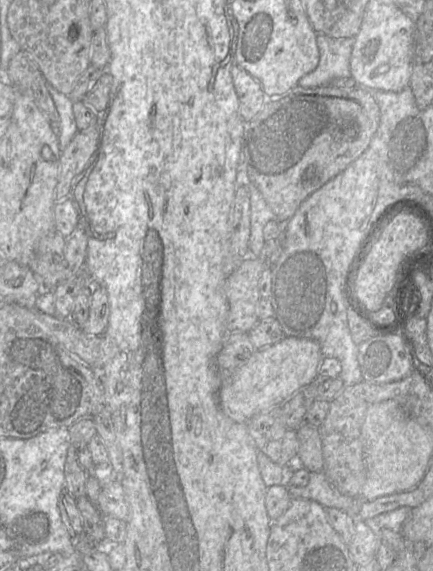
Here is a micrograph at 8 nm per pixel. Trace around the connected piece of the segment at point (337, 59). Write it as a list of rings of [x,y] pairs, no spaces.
[[[317,33],[319,63],[315,70],[303,76],[298,85],[302,87],[319,87],[330,84],[338,78],[351,77],[350,59],[355,37],[334,38]]]

